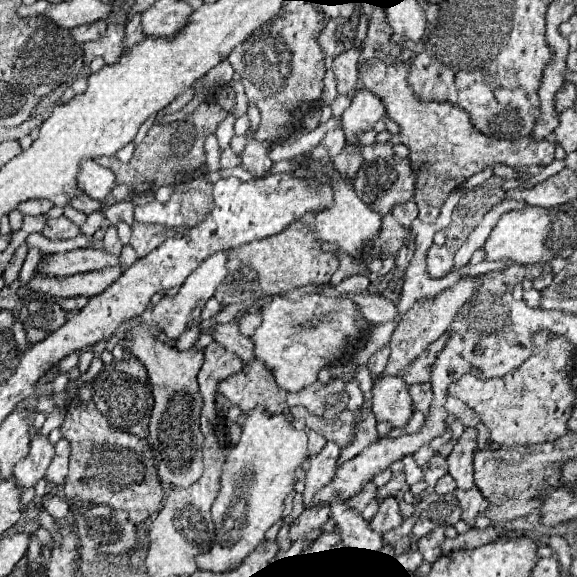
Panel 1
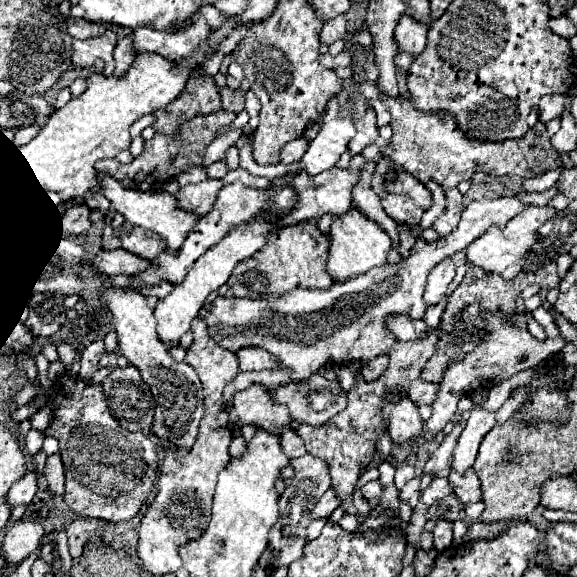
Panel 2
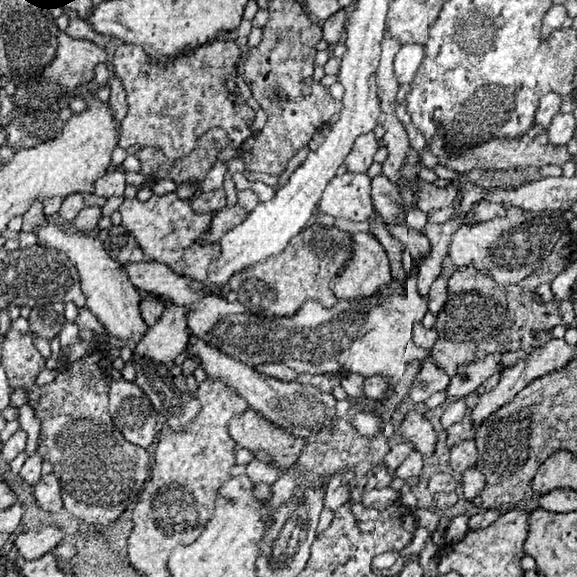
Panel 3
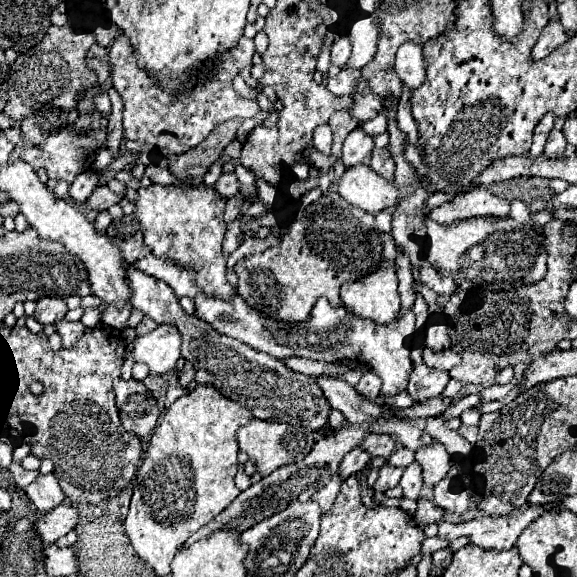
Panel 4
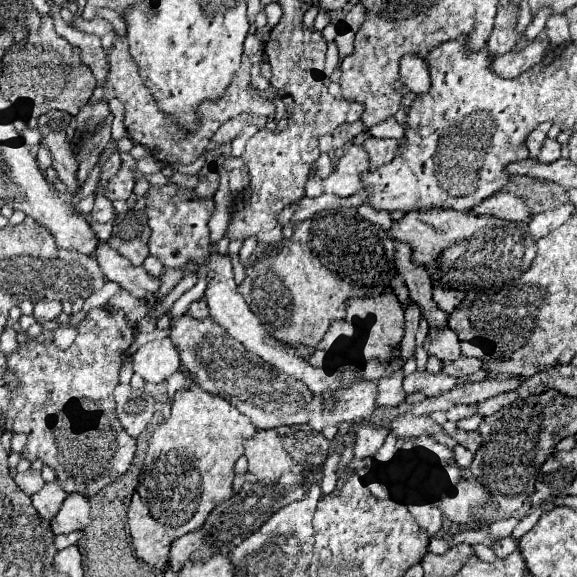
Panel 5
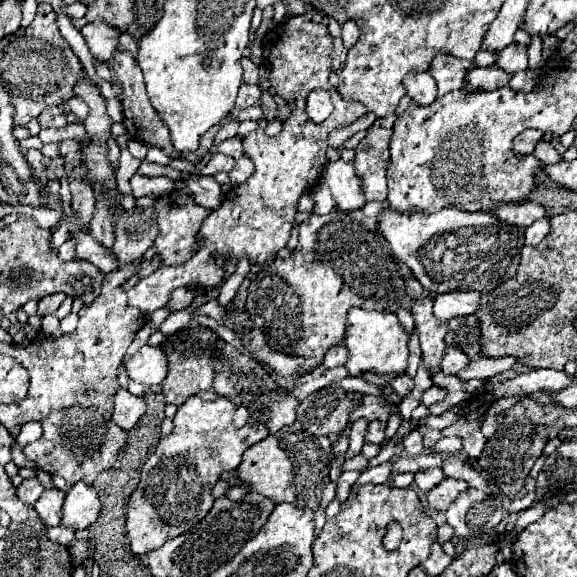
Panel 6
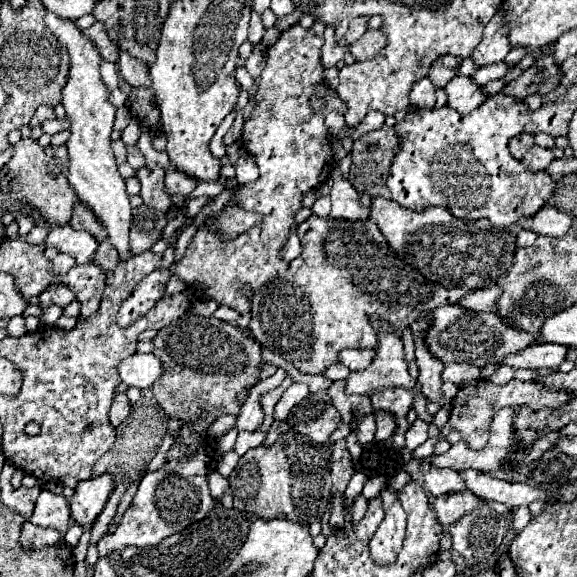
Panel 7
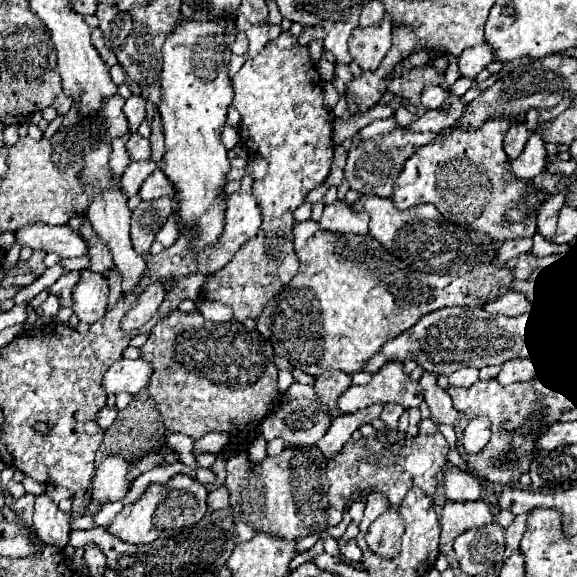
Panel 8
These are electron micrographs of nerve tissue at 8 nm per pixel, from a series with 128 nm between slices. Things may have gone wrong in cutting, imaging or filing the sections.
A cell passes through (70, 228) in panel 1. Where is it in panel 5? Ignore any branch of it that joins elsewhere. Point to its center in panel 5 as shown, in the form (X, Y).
(121, 187)

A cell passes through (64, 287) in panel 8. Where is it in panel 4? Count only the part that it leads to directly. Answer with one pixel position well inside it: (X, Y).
(50, 310)

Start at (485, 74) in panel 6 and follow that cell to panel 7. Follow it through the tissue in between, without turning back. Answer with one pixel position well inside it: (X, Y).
(464, 94)

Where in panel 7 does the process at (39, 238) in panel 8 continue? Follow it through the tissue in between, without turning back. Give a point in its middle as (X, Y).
(83, 247)

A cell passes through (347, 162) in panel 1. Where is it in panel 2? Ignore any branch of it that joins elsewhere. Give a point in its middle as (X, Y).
(368, 202)

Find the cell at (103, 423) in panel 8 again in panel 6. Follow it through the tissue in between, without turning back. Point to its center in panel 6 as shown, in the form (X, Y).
(129, 410)

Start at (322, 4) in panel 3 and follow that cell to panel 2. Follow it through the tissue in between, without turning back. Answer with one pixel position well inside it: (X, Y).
(329, 6)

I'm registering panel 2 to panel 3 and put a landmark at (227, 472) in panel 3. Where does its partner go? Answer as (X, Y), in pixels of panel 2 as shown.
(228, 462)

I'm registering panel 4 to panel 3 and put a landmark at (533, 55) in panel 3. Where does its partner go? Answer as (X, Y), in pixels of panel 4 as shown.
(532, 65)

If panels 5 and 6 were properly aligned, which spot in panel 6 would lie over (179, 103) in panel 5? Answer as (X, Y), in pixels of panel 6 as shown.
(179, 103)

